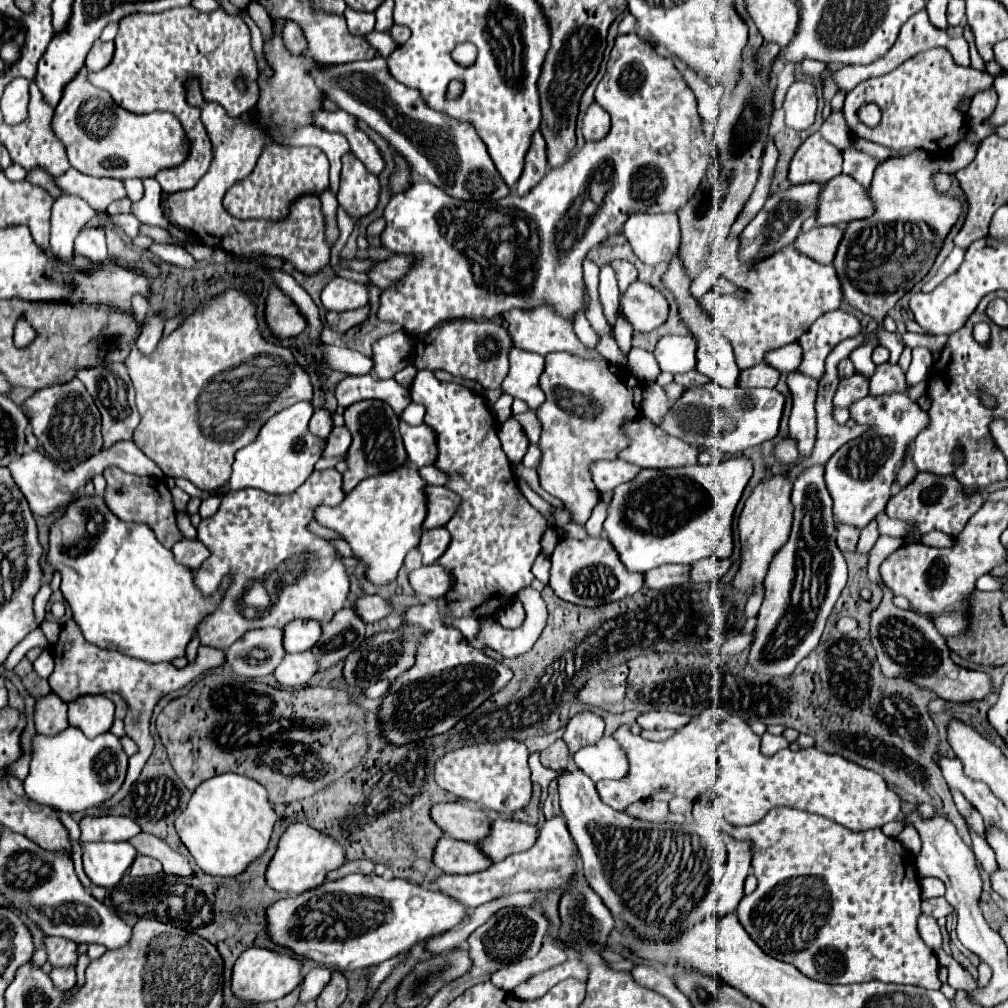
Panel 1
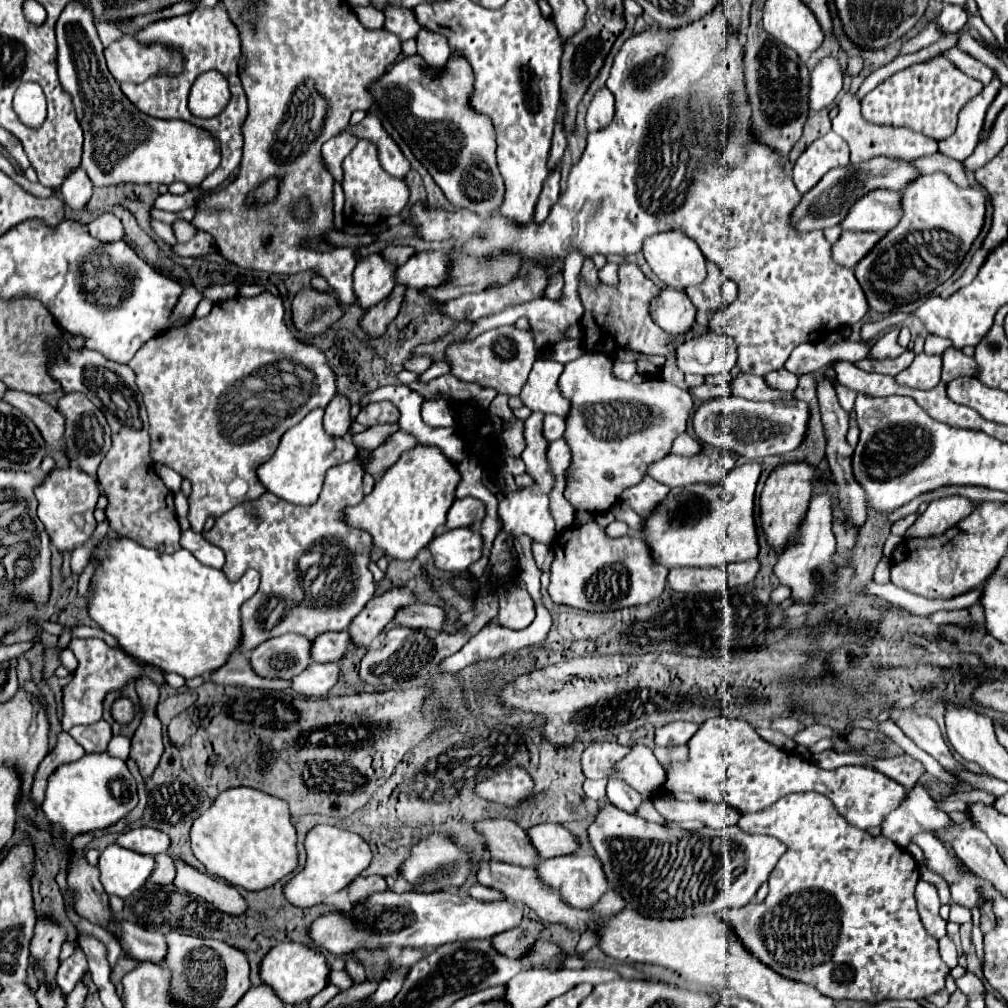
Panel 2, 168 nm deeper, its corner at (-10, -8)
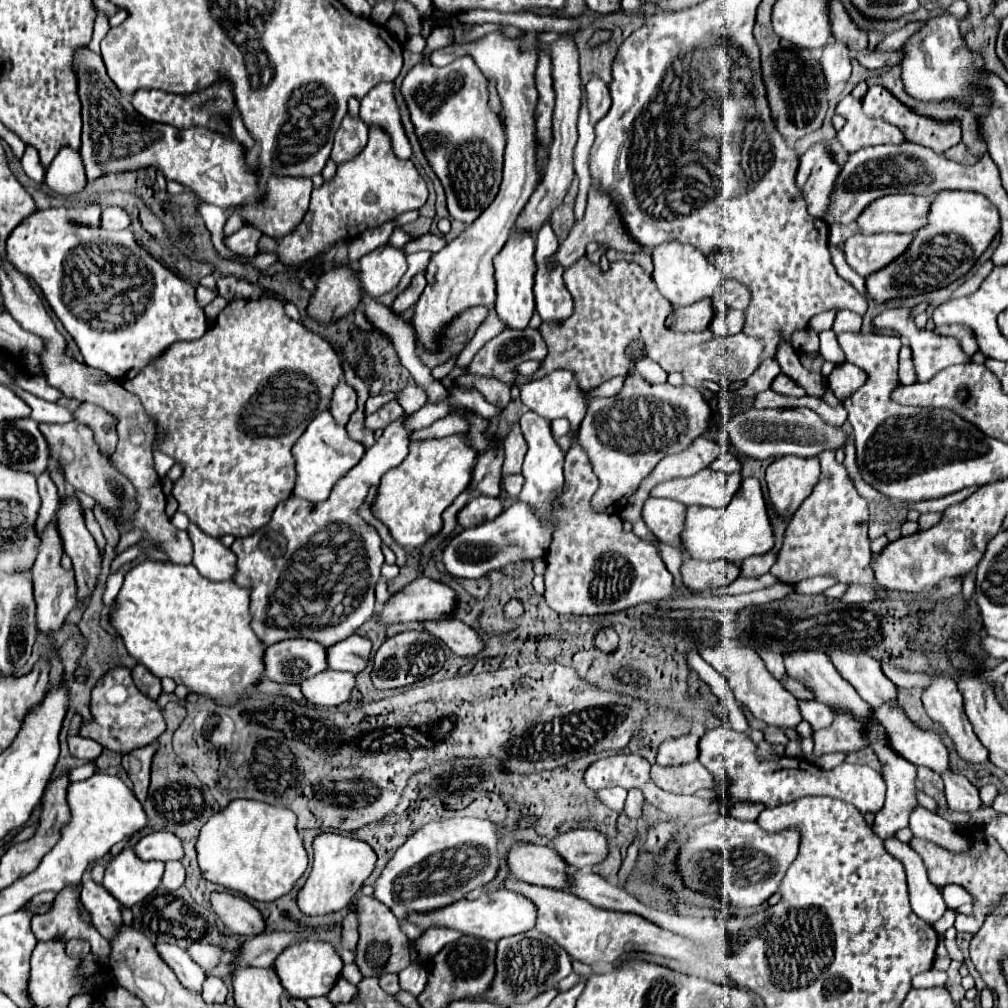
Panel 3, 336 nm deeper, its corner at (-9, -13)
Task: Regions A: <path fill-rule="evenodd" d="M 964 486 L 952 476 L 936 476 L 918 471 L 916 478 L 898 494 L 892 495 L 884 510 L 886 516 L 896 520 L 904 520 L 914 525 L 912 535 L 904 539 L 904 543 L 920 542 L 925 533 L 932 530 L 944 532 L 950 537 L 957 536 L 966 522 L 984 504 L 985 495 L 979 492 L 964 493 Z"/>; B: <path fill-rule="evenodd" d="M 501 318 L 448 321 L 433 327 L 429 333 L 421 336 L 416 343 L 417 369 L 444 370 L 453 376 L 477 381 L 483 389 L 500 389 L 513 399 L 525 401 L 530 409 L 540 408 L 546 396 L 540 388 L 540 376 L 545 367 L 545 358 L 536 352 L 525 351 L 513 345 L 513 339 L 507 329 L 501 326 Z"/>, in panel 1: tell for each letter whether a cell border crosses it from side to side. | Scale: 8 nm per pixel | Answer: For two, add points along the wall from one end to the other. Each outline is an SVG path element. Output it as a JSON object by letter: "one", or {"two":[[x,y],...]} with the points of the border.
{"A":"one","B":{"two":[[513,346],[508,353],[509,367],[502,379],[500,388]]}}

